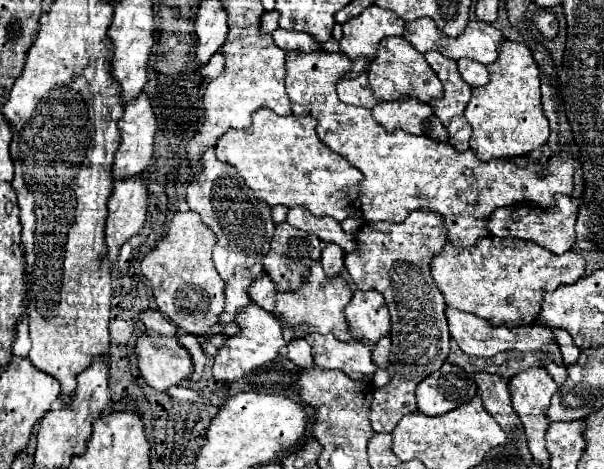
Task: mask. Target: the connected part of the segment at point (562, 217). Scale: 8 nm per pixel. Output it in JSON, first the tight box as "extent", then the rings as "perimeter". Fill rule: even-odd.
{"extent":[487,196,577,254],"perimeter":[[[555,196],[555,208],[541,208],[537,204],[531,206],[525,202],[497,208],[487,220],[487,230],[493,236],[523,238],[551,250],[553,254],[565,254],[567,250],[571,250],[575,242],[575,220],[577,220],[577,202],[569,196]]]}

